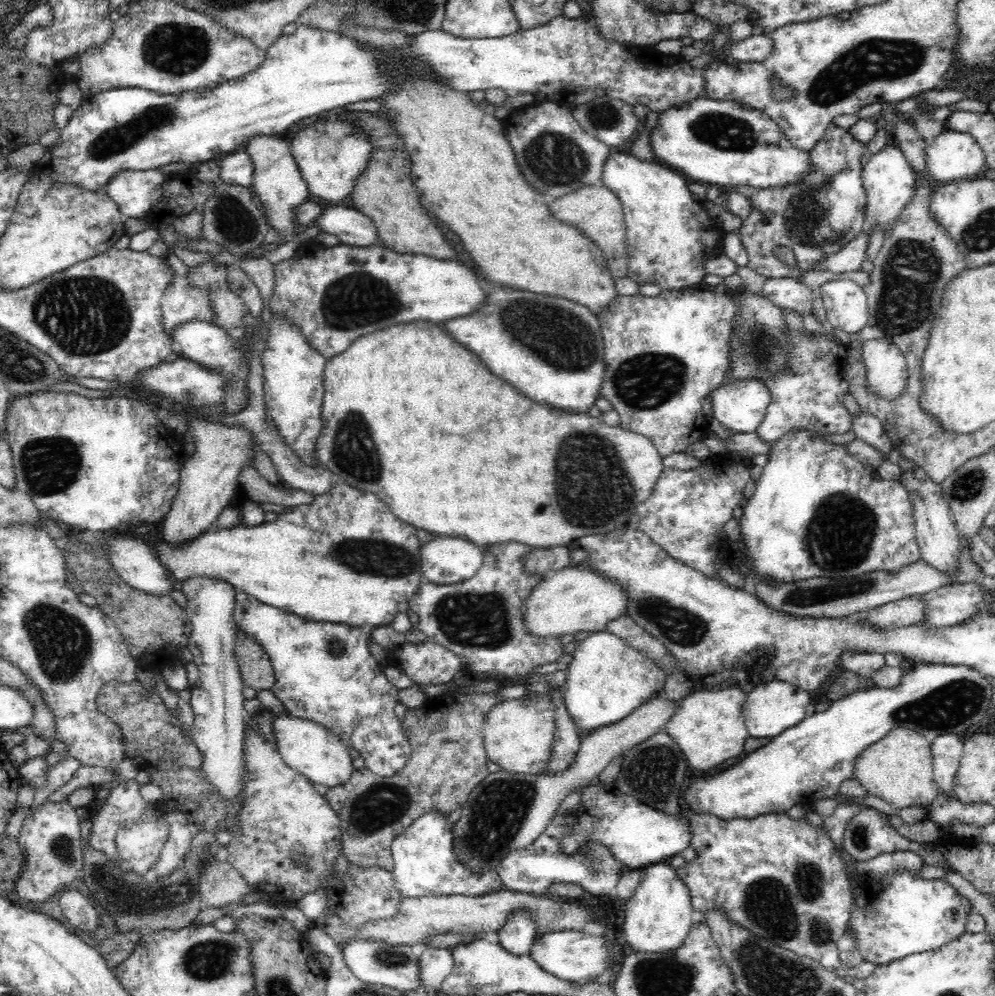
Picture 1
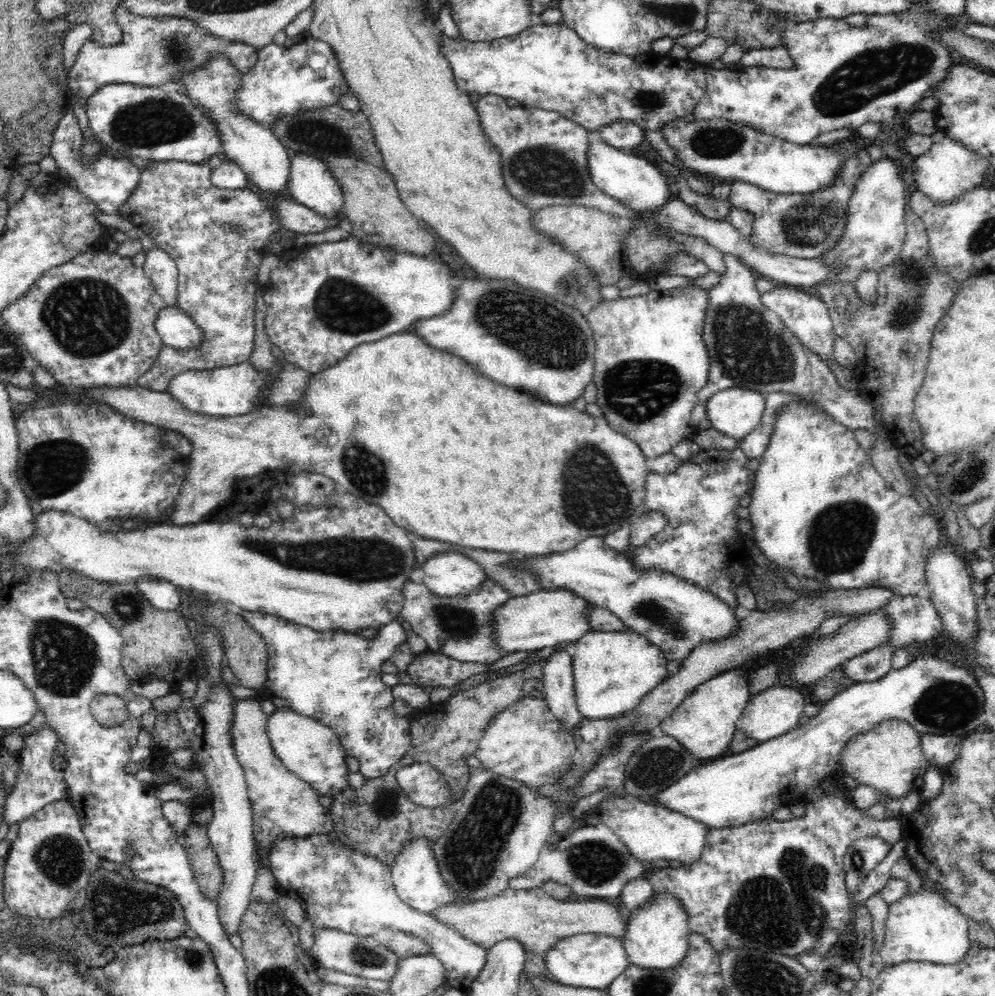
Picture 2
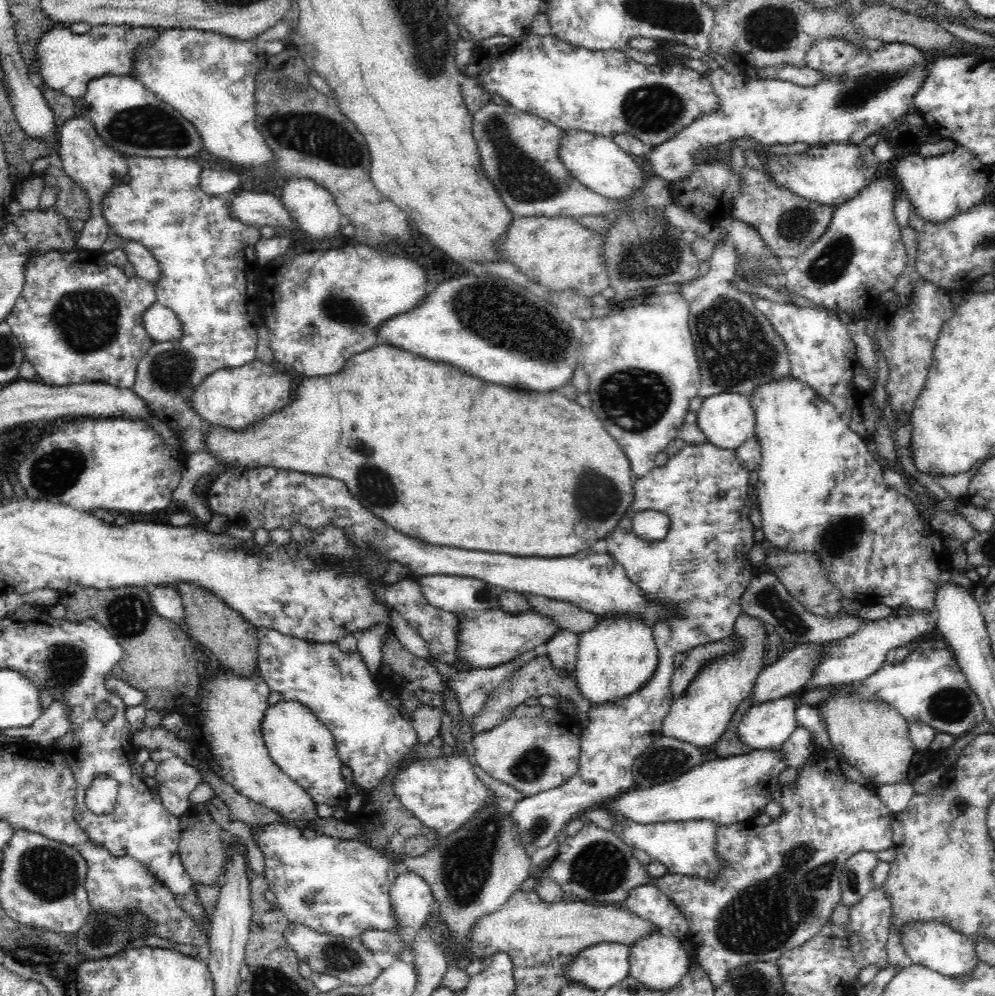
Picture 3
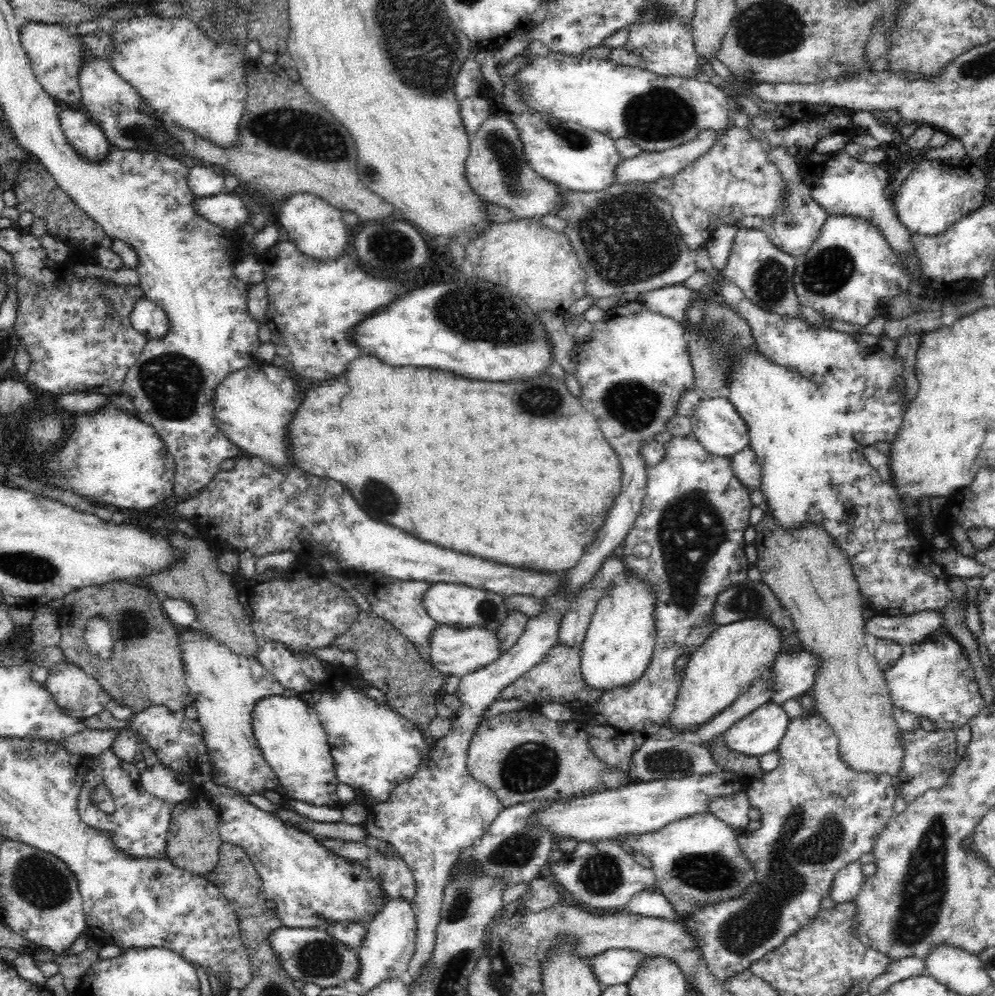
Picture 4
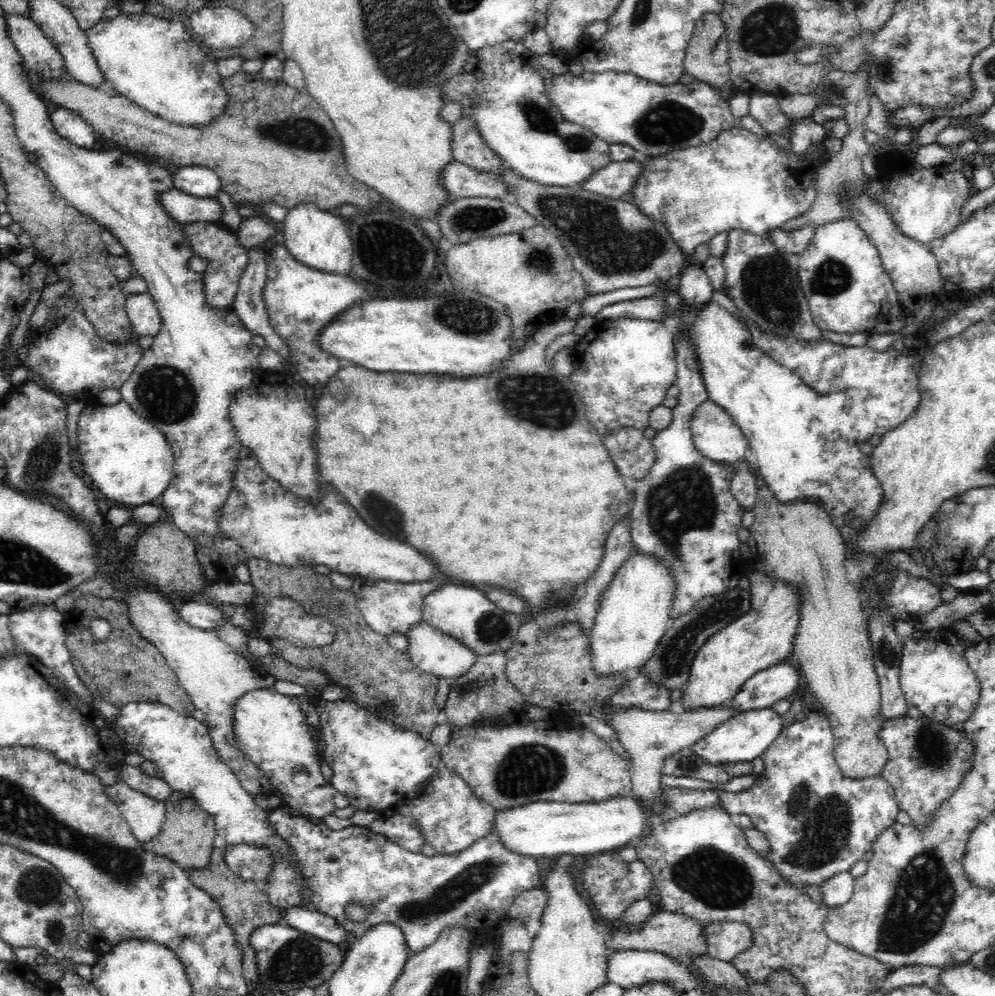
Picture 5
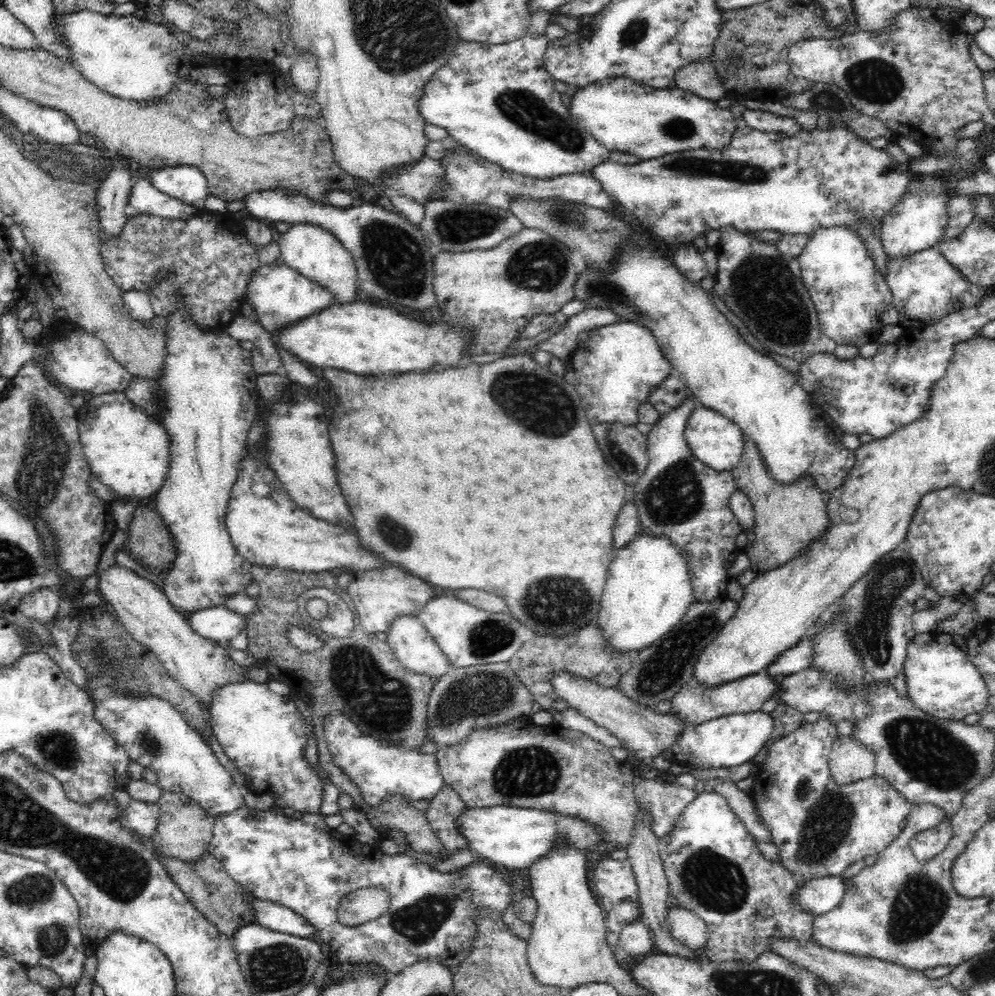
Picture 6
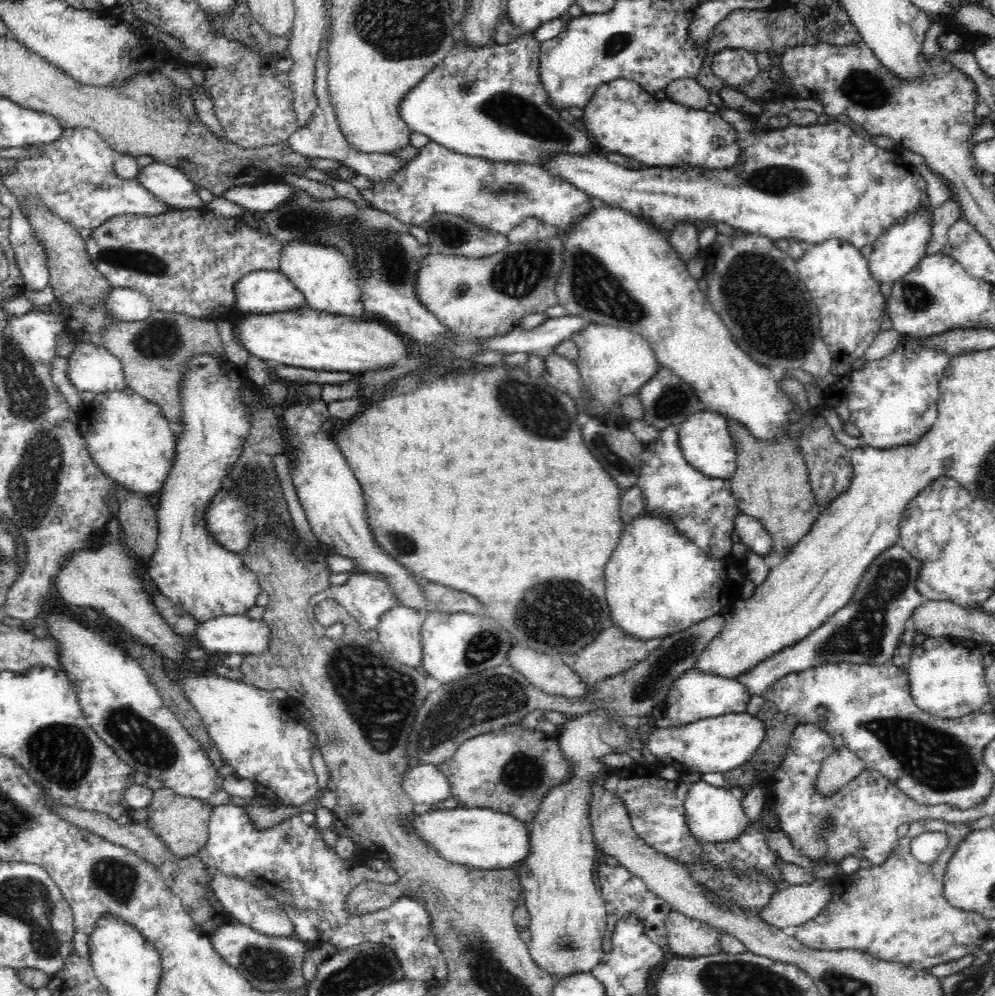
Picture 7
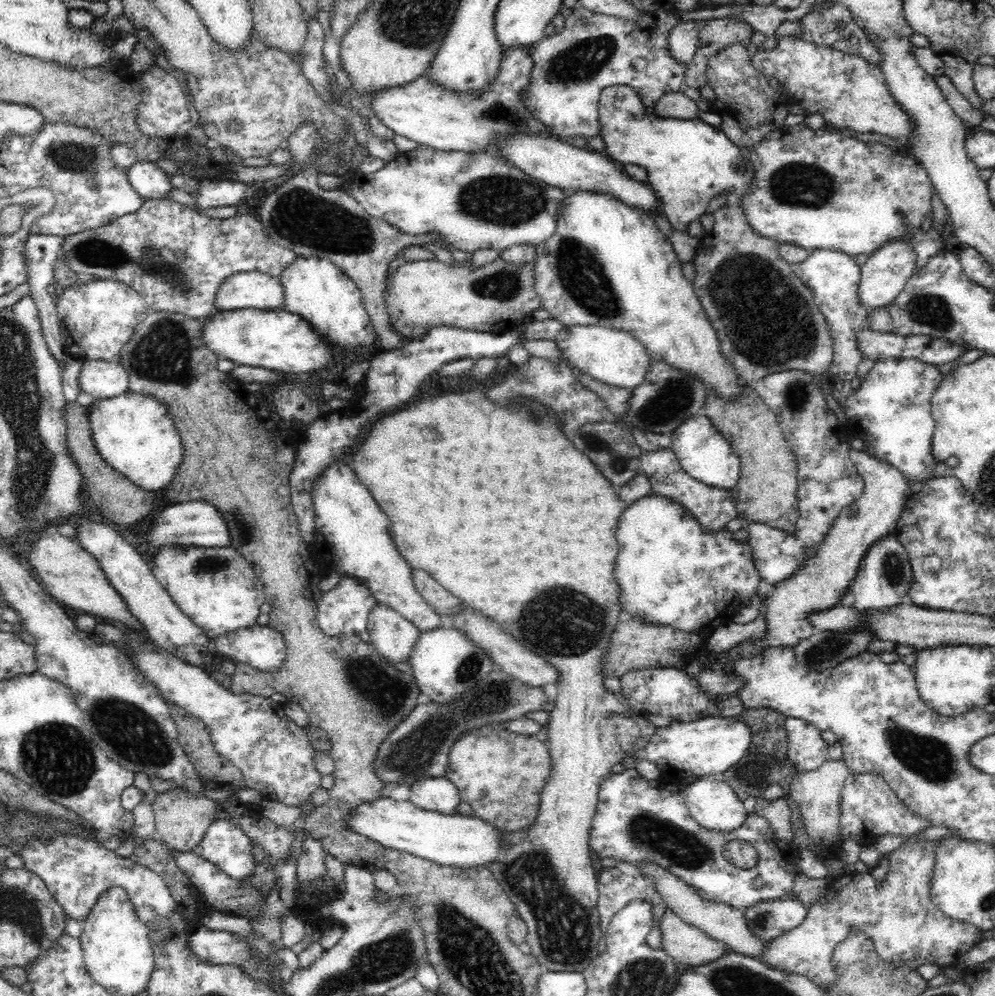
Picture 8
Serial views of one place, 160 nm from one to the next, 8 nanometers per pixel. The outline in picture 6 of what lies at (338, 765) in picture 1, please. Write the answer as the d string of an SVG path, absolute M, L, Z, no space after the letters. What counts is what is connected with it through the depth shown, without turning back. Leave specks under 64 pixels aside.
M240 681L214 689L207 711L213 736L237 770L249 778L247 789L272 794L282 808L321 813L323 783L304 757L307 727L290 696L273 693L267 683Z

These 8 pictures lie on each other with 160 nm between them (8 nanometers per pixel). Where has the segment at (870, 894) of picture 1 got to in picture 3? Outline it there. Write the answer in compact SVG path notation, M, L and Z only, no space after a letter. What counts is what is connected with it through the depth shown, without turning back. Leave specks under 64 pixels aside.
M918 920L914 925L903 927L903 930L900 930L900 938L902 947L914 965L922 965L944 977L958 978L970 975L979 964L975 952L976 944L972 937L955 932L935 920Z

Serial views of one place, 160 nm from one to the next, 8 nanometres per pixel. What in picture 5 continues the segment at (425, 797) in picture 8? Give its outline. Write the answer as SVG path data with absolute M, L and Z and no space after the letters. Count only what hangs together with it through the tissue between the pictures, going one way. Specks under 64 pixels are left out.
M344 699L329 701L328 714L320 714L320 725L324 737L324 760L332 767L332 786L349 798L355 810L384 812L402 798L412 798L434 776L434 770L441 760L431 741L382 720L382 716L360 708L356 702Z

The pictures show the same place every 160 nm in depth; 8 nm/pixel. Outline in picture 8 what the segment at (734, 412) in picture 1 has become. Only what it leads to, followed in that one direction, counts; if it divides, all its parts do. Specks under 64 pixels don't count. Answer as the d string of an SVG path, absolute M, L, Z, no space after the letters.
M704 414L690 416L672 434L672 451L680 467L698 483L730 491L741 476L741 461L733 452L733 446L717 431L712 421Z

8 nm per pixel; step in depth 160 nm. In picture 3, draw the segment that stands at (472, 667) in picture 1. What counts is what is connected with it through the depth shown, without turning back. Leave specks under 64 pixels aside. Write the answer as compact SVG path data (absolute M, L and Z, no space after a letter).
M412 576L405 577L400 582L384 587L385 602L396 612L399 612L418 634L427 642L429 652L444 663L453 664L457 660L457 624L466 616L458 616L441 608L434 608L422 595L420 579Z

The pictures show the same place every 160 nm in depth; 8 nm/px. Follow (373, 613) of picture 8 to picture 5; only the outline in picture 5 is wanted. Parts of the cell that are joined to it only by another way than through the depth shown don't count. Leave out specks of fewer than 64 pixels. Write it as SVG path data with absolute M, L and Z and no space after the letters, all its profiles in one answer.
M423 620L421 623L409 628L405 635L408 638L408 647L405 651L410 655L411 662L422 672L434 676L447 680L462 676L478 658L477 654L474 654L467 646L461 644L459 640L440 632Z

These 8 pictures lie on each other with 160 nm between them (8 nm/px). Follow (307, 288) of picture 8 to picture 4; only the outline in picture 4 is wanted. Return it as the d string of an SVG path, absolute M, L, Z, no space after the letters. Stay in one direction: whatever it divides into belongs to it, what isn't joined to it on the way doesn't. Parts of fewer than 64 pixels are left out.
M298 192L286 198L282 204L279 219L280 226L288 234L288 241L294 243L302 254L310 258L334 260L348 248L350 234L346 228L349 221L347 216L340 209L334 208L313 194Z

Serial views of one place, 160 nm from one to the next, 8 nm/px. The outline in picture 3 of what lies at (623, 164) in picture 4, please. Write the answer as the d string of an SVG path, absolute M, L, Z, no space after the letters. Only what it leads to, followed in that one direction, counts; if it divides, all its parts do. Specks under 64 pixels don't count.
M823 39L806 52L806 64L808 67L826 73L829 78L824 82L818 82L816 86L794 87L785 80L778 80L743 71L739 75L727 73L722 68L708 72L708 79L720 102L720 107L712 113L704 114L690 122L674 138L655 146L646 156L648 166L652 168L652 174L662 180L678 181L687 177L694 165L701 158L702 152L710 146L734 141L737 138L749 136L759 144L794 144L794 142L806 142L810 147L826 146L832 142L846 144L862 144L868 134L875 132L890 124L896 118L913 111L914 93L922 86L930 64L924 59L922 50L905 43L884 43L884 47L877 51L858 49L854 43L842 41L842 39Z

